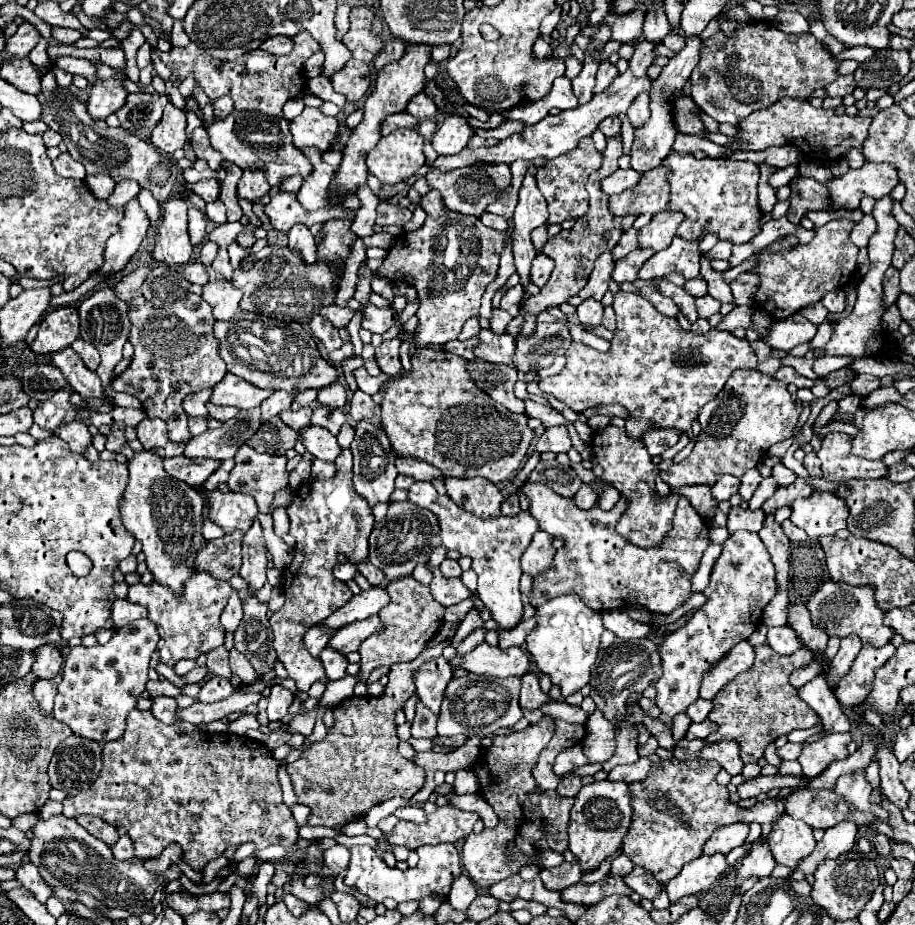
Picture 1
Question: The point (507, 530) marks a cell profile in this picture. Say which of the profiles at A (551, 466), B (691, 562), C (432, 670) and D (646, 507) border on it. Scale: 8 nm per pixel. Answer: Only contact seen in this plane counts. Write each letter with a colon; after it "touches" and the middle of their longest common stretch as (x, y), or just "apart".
A: apart
B: touches (534, 519)
C: apart
D: apart

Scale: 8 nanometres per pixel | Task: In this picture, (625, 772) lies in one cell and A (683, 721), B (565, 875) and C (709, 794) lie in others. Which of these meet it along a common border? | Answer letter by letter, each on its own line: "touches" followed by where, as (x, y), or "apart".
A: apart
B: apart
C: touches (642, 779)

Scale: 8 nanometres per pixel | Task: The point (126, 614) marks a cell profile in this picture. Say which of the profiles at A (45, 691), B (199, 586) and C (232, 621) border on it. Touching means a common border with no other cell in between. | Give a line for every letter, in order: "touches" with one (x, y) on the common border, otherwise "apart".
A: apart
B: touches (139, 604)
C: apart

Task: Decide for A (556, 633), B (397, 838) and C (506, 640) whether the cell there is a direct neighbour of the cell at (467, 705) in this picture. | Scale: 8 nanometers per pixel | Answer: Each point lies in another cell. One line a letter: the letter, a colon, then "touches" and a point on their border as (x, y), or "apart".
A: apart
B: apart
C: apart

